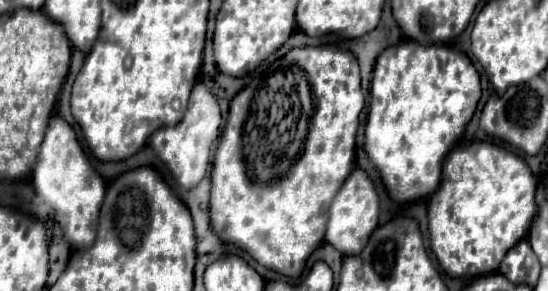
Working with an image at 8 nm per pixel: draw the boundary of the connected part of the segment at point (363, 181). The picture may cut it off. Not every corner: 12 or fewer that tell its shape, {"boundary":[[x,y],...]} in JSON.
{"boundary":[[354,168],[328,212],[326,242],[360,254],[378,226],[374,182]]}

